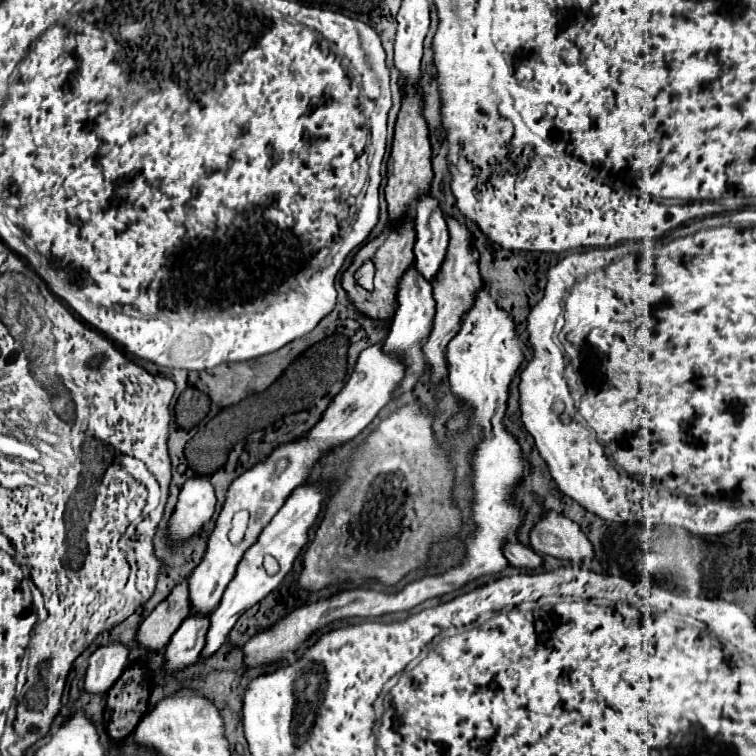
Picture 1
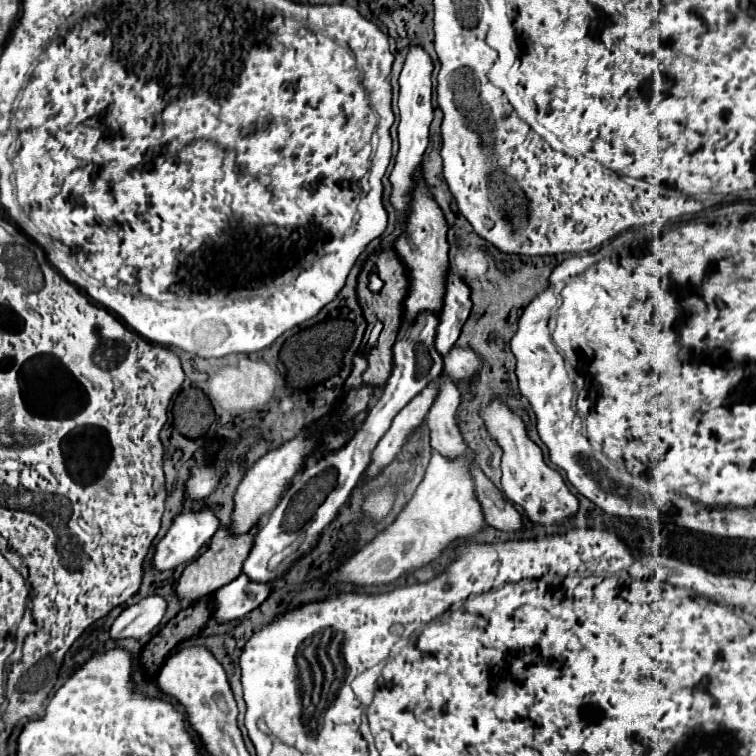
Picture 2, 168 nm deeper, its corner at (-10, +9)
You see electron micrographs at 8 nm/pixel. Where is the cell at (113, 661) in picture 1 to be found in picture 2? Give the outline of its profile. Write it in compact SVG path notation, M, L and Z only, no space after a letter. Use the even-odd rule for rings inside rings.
M152 595L142 599L140 603L124 609L116 621L110 627L110 639L136 639L142 641L146 639L152 629L160 623L164 617L166 603L162 597Z

